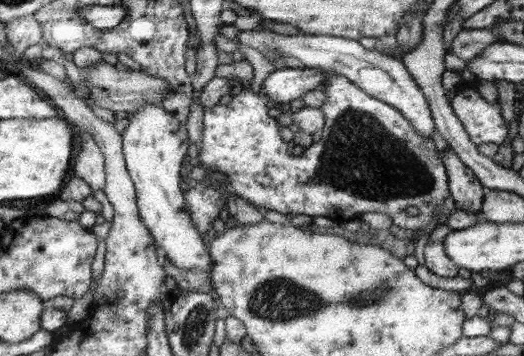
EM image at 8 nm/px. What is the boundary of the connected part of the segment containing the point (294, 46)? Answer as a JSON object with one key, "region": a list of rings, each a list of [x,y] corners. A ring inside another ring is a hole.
{"region":[[[239,29],[235,41],[253,47],[262,53],[265,53],[265,50],[273,50],[273,52],[279,52],[285,56],[296,57],[306,68],[331,71],[348,77],[362,90],[365,90],[365,93],[372,94],[373,98],[379,98],[380,101],[387,102],[388,105],[401,111],[416,127],[417,133],[431,137],[436,129],[425,93],[415,83],[411,73],[407,71],[407,67],[399,57],[387,56],[383,52],[366,49],[357,40],[302,32],[297,35],[284,35],[268,31],[268,29],[265,31]]]}

